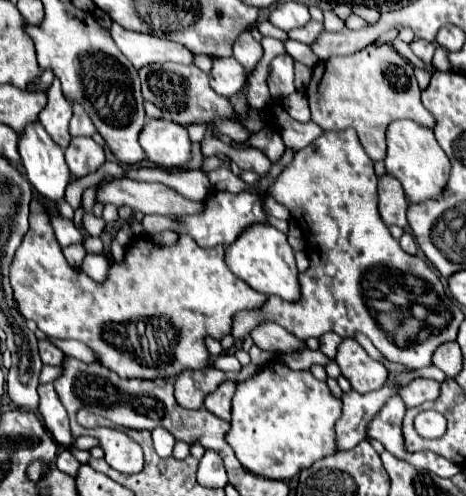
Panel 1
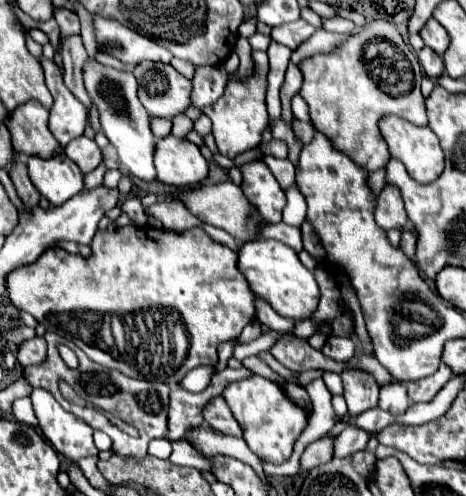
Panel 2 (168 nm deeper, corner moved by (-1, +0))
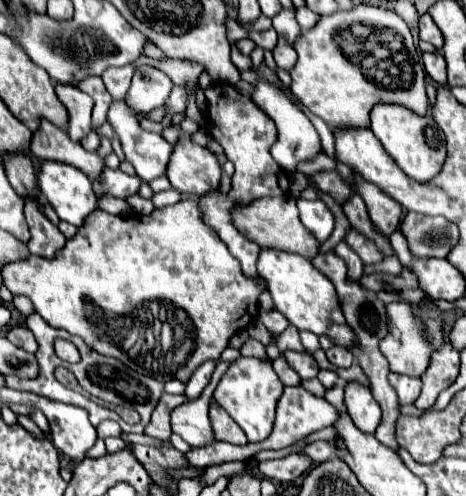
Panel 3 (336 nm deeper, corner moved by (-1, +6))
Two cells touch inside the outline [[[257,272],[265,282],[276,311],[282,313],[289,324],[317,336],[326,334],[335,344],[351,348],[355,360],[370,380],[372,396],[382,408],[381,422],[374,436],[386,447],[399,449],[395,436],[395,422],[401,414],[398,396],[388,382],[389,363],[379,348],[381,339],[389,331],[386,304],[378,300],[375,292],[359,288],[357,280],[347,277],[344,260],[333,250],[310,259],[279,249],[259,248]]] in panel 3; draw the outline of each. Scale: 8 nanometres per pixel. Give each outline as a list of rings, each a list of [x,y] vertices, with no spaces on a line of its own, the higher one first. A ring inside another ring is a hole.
[[[259,248],[257,272],[265,282],[276,311],[286,317],[299,331],[310,331],[317,336],[328,335],[341,347],[352,348],[355,335],[346,323],[336,288],[332,281],[312,265],[309,257],[272,248]]]
[[[333,250],[324,255],[317,254],[310,262],[320,273],[326,275],[336,288],[342,314],[344,314],[347,325],[351,327],[355,335],[355,345],[351,348],[352,354],[370,380],[370,392],[382,408],[381,422],[379,427],[375,429],[374,436],[386,447],[397,450],[399,445],[395,436],[395,422],[401,412],[399,411],[397,393],[395,393],[393,386],[390,385],[387,379],[388,374],[390,374],[388,360],[384,358],[379,348],[381,339],[389,331],[386,304],[378,300],[375,292],[359,288],[357,280],[351,280],[347,277],[347,267],[344,260],[339,259]]]

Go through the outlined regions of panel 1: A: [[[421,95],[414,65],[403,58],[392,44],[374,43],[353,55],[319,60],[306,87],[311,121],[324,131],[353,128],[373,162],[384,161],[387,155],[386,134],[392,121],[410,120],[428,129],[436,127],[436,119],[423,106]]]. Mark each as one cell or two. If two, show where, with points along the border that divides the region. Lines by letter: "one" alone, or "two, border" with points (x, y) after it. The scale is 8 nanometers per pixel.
A: one

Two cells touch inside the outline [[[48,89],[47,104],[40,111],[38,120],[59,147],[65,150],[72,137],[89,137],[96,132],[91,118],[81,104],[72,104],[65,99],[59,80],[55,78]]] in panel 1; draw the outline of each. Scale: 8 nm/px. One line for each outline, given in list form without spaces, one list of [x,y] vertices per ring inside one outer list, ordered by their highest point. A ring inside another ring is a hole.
[[[56,78],[48,89],[47,104],[44,110],[40,111],[38,120],[51,139],[65,150],[72,139],[68,130],[73,115],[72,103],[63,96],[61,82]]]
[[[73,103],[72,110],[73,115],[68,125],[71,137],[92,136],[96,132],[96,129],[88,113],[85,112],[79,103]]]

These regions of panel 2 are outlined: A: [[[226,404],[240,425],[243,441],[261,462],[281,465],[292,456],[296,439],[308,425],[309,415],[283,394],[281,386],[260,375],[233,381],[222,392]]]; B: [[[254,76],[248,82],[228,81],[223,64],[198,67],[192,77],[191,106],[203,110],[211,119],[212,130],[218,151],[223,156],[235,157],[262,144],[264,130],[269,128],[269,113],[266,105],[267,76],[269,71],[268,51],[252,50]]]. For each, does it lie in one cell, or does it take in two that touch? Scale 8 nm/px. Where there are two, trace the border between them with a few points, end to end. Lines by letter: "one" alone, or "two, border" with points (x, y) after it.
A: one
B: two, border (229, 81), (223, 87), (223, 92), (218, 98), (203, 110)

